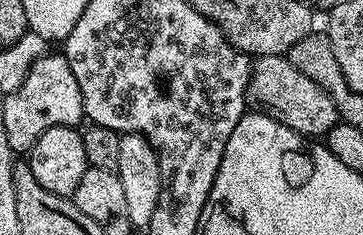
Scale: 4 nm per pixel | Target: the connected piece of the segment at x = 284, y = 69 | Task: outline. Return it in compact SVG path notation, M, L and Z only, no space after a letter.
M259 55L253 63L254 68L246 79L246 103L251 112L272 117L280 125L288 125L288 129L307 137L325 137L340 122L332 97L328 97L316 81L308 81L308 77L304 77L304 73L300 73L300 69L296 69L286 55Z

